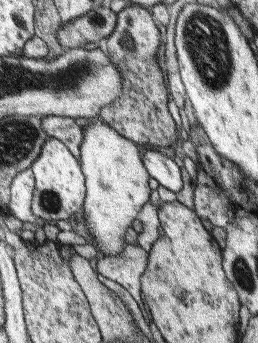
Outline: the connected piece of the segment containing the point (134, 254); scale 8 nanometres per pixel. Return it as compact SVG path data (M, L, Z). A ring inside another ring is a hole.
M127 244L122 253L108 255L95 262L96 270L102 276L123 285L136 298L136 303L142 309L146 304L141 298L139 279L147 264L147 252L142 246Z

